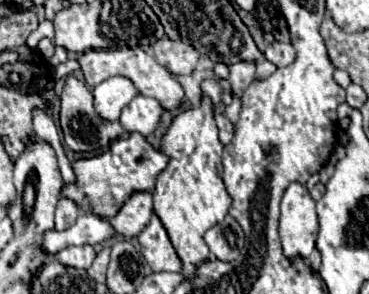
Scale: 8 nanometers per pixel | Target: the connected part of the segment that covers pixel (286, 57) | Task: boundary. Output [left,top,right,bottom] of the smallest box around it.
[268,41,296,67]

